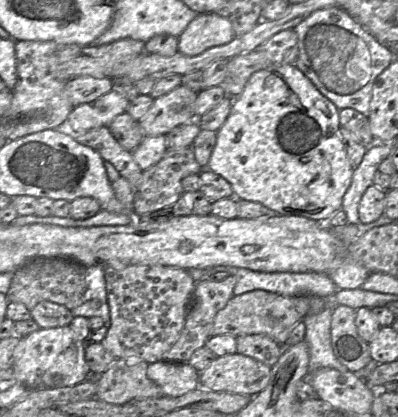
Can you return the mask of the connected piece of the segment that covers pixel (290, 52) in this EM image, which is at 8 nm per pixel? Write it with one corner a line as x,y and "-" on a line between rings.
293,29
280,31
258,49
265,52
272,65
294,64
298,56
298,39

